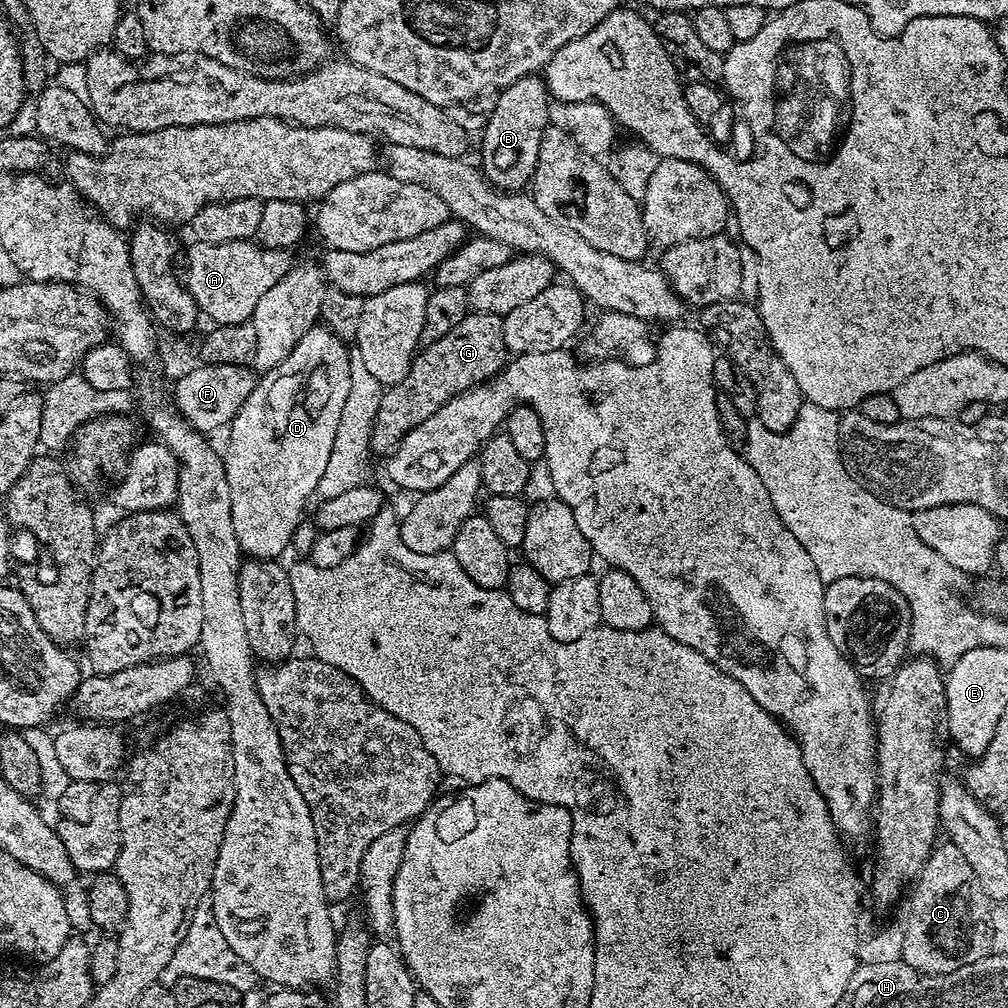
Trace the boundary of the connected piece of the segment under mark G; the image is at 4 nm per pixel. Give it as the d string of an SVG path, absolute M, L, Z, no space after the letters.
M472 310L466 318L462 318L462 322L458 322L458 326L454 326L454 330L450 330L450 334L438 338L438 342L423 345L412 357L412 365L408 368L406 378L402 378L402 382L384 388L384 397L378 406L378 414L374 418L372 427L371 451L375 455L377 452L381 458L387 457L409 430L426 422L430 414L442 410L442 406L446 406L450 398L462 394L468 388L484 383L485 380L491 380L493 376L500 373L510 356L502 334L503 325L503 316Z

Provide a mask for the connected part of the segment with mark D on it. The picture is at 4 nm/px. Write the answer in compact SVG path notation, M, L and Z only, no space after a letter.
M314 326L298 338L298 346L290 350L290 354L278 366L274 366L269 372L263 373L257 379L254 390L246 402L238 410L238 414L233 418L230 427L227 429L228 449L223 449L222 459L226 470L226 482L230 482L230 514L234 518L234 534L238 534L240 551L245 557L254 560L276 560L288 548L288 543L292 540L292 535L296 532L296 527L300 524L300 519L304 516L304 507L308 504L308 499L316 492L316 487L327 477L330 472L332 459L330 450L334 450L334 434L338 434L338 421L342 418L342 406L346 406L346 398L350 395L350 362L353 357L348 353L349 345L340 340L328 328Z

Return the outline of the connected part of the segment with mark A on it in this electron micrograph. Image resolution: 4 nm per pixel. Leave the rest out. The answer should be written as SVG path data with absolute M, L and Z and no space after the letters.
M196 240L188 248L188 253L182 256L182 279L188 293L200 307L205 317L209 316L213 325L247 324L254 314L254 306L258 306L258 298L278 282L288 272L290 267L289 253L282 248L261 248L252 240L239 240L238 242L222 242L211 244Z

